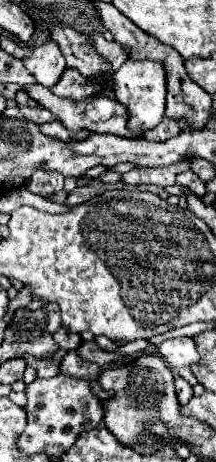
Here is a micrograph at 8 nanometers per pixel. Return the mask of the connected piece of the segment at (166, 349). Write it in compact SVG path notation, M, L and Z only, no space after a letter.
M180 337L180 339L166 339L156 345L156 353L168 363L170 369L178 367L192 367L196 363L196 345L192 343L190 337Z

